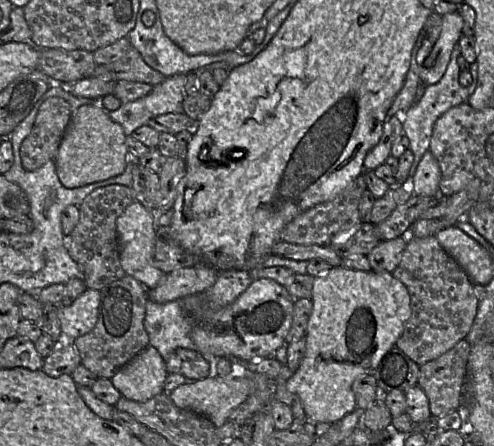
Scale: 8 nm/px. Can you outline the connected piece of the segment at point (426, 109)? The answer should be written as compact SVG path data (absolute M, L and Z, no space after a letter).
M457 43L451 52L450 61L441 80L436 84L425 86L425 91L421 99L402 114L403 135L409 139L409 148L413 152L414 157L408 174L408 184L411 184L421 158L426 151L429 151L433 127L436 121L449 109L467 103L469 97L476 89L478 79L478 66L476 62L471 63L468 69L472 76L472 83L467 87L463 87L459 83L460 69L457 64L457 58L460 53L461 51Z

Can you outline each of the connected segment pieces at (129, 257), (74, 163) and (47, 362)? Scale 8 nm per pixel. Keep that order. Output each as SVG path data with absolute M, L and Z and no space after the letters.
M134 201L128 205L116 222L120 263L126 275L142 283L147 289L155 288L166 275L154 266L153 256L156 229L153 213L141 203Z
M82 105L72 115L55 158L56 173L62 185L73 189L122 174L130 160L126 135L102 107Z
M59 339L50 355L43 358L42 370L51 377L70 374L81 364L81 356L73 340Z

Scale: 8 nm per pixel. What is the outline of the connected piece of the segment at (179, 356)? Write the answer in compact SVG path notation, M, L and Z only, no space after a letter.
M177 348L166 362L168 373L182 374L190 381L204 379L214 373L211 363L196 351L187 348Z

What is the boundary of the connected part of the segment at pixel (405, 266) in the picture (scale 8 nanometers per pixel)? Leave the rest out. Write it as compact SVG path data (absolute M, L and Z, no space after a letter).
M435 235L424 238L408 236L401 260L392 275L407 288L412 311L395 347L402 350L418 365L422 365L439 358L467 337L478 310L478 297L474 292L474 284L460 265L440 245Z

